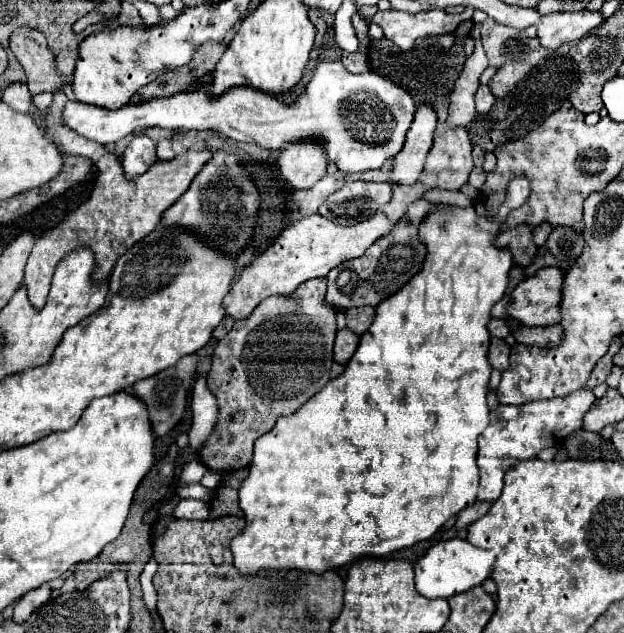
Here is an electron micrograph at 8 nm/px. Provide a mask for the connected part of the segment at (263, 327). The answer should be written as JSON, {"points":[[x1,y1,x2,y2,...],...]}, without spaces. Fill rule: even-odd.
{"points":[[315,277,297,287,291,295,267,297,247,319,235,321,233,329,217,343,207,385,217,397,219,419,209,441,201,447,201,463,215,471,237,471,251,463,253,443,265,435,279,417,295,413,309,397,329,381,335,343,335,309,325,303,325,277]]}

